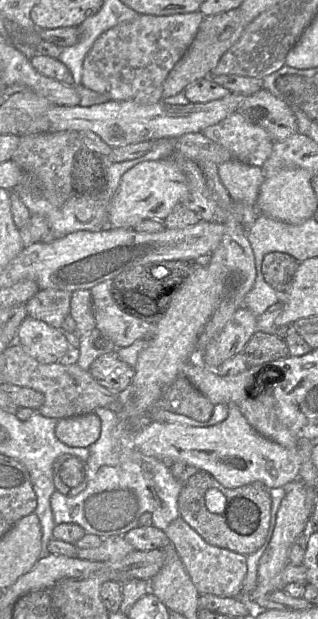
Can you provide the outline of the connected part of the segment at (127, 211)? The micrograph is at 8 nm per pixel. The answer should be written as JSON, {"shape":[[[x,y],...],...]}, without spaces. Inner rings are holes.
{"shape":[[[173,157],[139,163],[124,173],[110,201],[109,228],[133,228],[145,219],[163,221],[175,207],[181,205],[188,192],[186,175]]]}

